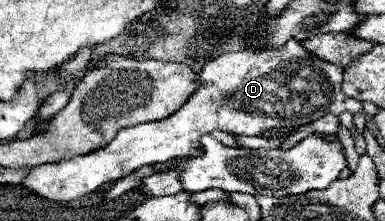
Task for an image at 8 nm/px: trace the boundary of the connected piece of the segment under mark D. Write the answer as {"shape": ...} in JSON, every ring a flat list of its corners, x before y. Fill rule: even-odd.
{"shape":[[293,39,277,51,241,49,237,53,223,53,203,67,195,93,167,119,127,127,119,131,107,147,91,155,35,167,25,175,21,185,49,201,69,203,93,193,103,183,123,179,143,165,169,161,173,157,201,155,199,137,215,129,231,135,259,135,259,131,275,127,301,127,327,113,361,113,361,101,347,97,341,91,341,83,343,69,307,55,303,45]]}

